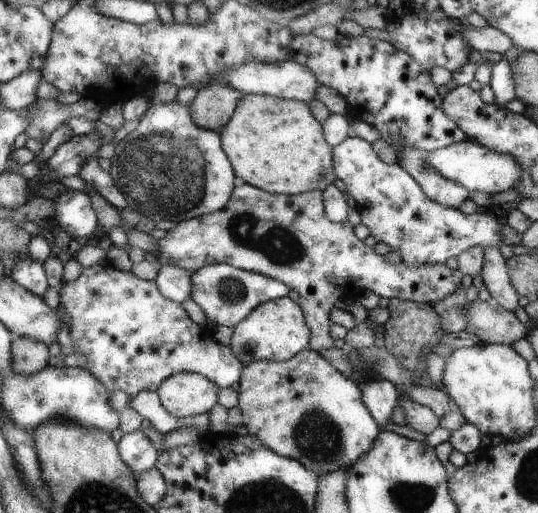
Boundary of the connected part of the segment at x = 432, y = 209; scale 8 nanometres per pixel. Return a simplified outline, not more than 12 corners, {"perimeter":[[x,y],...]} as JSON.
{"perimeter":[[347,137],[334,171],[361,224],[407,266],[503,244],[487,210],[431,200]]}

